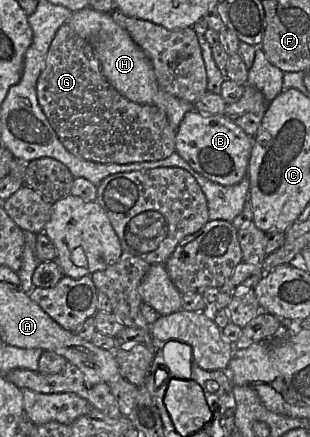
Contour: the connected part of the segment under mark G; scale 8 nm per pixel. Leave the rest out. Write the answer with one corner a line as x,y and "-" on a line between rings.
63,24
47,53
46,64
37,82
40,107
61,143
74,155
99,163
130,164
159,161
175,153
176,130
166,114
154,105
139,104
122,96
105,78
100,62
90,43

